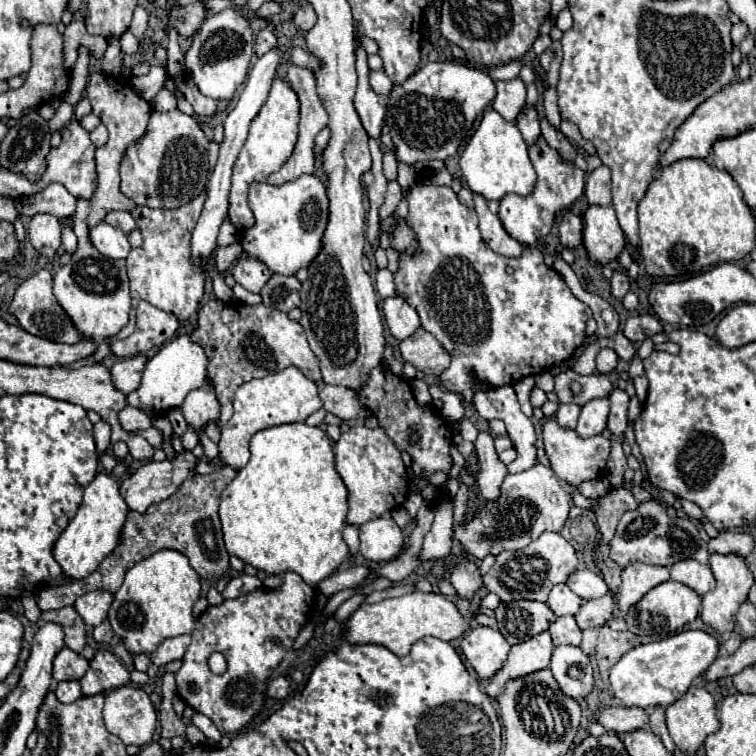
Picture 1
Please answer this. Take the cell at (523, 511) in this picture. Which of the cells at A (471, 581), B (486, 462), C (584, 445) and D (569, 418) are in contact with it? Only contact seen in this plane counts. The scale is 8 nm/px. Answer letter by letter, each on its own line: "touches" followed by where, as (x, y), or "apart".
A: touches (469, 557)
B: touches (499, 490)
C: touches (556, 474)
D: apart

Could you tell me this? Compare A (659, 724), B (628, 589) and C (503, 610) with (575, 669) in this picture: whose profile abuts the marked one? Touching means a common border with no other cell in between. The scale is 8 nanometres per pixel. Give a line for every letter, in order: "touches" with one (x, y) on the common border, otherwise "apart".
A: apart
B: apart
C: apart

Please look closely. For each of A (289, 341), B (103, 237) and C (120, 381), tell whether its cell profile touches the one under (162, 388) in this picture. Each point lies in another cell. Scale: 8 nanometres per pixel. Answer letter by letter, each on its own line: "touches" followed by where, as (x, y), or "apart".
A: touches (205, 354)
B: apart
C: touches (140, 378)

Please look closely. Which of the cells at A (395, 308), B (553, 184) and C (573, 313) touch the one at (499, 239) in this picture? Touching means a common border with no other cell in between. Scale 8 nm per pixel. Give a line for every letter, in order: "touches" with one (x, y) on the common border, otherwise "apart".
A: apart
B: touches (508, 232)
C: touches (487, 244)

